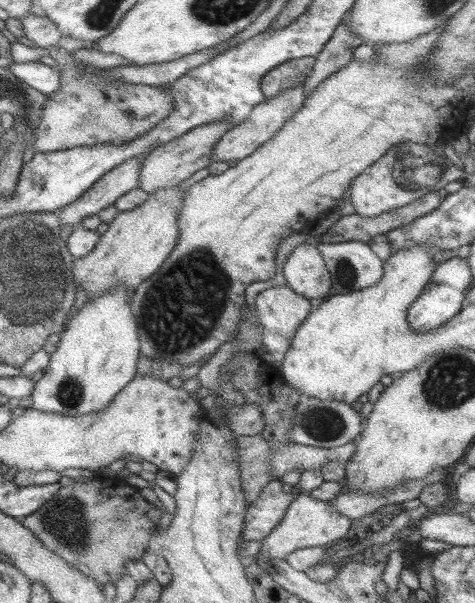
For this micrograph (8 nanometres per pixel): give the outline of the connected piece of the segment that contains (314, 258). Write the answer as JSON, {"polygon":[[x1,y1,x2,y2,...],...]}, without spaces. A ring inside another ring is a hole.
{"polygon":[[296,245,284,261,286,285,306,299,324,299,330,291,330,275,315,245]]}

